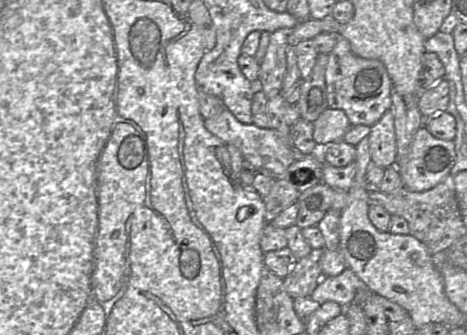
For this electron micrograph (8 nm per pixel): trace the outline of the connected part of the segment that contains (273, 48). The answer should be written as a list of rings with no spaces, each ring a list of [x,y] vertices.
[[[279,29],[270,34],[265,56],[259,63],[258,80],[253,82],[267,98],[280,94],[286,69],[285,51],[289,43],[289,30]]]

